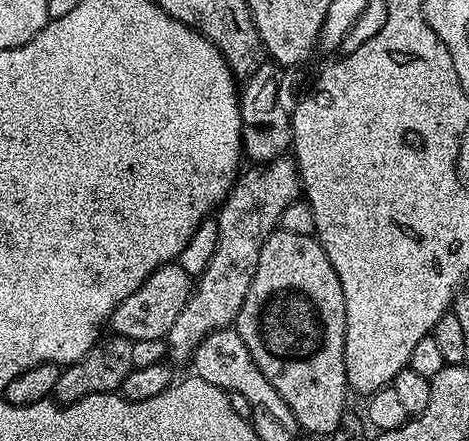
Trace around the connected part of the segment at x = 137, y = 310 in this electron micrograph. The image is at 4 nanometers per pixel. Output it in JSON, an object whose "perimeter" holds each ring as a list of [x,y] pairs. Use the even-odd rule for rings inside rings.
{"perimeter":[[[178,261],[165,264],[157,268],[133,292],[133,296],[125,296],[121,304],[111,314],[110,329],[130,342],[142,344],[142,342],[155,342],[166,339],[167,333],[173,328],[177,316],[185,308],[185,304],[191,299],[193,289],[192,275],[185,272],[185,268],[179,266]]]}

